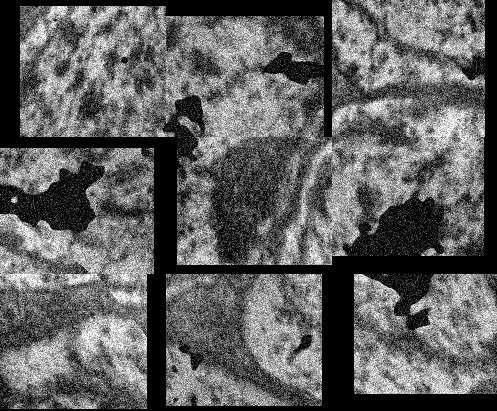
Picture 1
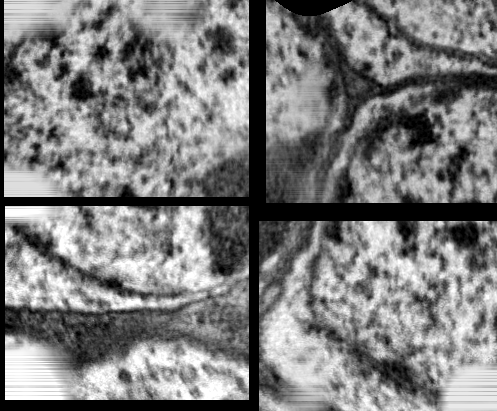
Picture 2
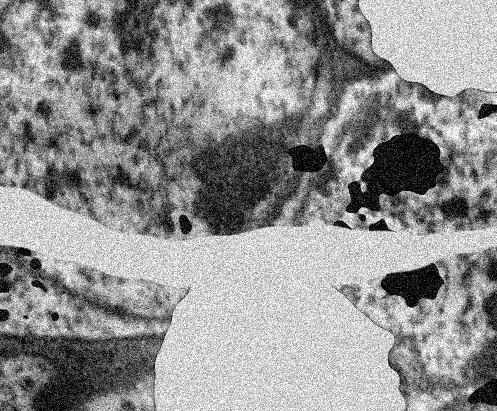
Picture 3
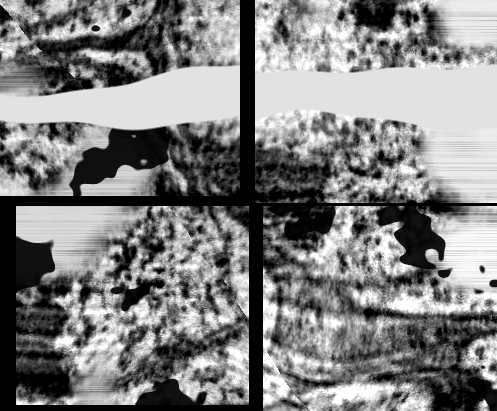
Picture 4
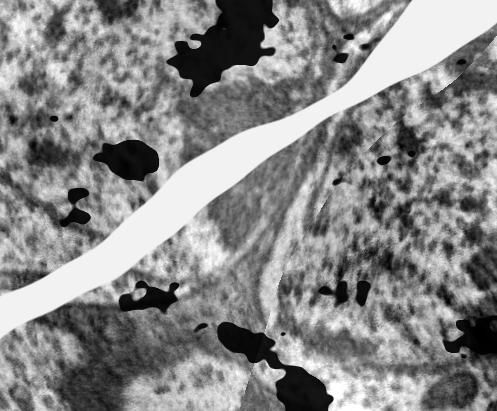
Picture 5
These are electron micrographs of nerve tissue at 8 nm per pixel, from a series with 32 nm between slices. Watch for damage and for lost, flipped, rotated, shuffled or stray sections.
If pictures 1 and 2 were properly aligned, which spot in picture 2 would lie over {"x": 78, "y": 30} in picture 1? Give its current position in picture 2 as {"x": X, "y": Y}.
{"x": 58, "y": 27}

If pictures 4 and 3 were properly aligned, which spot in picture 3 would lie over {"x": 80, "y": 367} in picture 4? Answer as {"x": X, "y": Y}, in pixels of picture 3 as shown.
{"x": 465, "y": 361}

